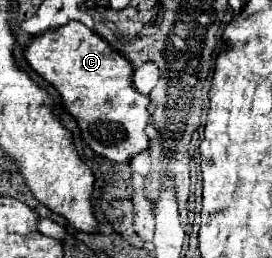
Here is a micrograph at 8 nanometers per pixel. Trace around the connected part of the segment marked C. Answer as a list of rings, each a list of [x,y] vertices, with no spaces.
[[[68,22],[62,28],[40,34],[26,48],[26,60],[38,74],[56,86],[66,110],[78,120],[82,138],[96,154],[128,164],[136,154],[148,150],[144,128],[150,122],[150,98],[132,86],[134,68],[128,58],[92,28],[82,22]]]

